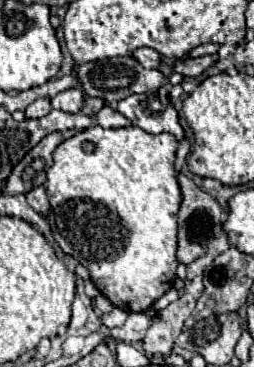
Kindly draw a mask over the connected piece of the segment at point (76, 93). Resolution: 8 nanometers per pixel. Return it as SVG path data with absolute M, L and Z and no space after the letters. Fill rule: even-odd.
M70 88L60 92L58 96L54 96L50 100L52 108L56 110L64 110L64 112L80 112L82 104L84 104L84 92L80 88Z

